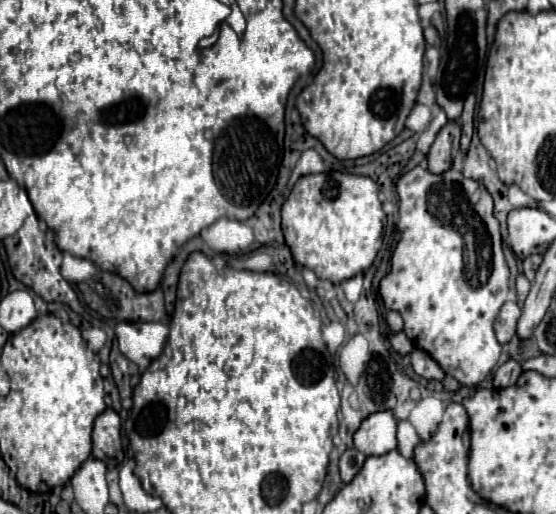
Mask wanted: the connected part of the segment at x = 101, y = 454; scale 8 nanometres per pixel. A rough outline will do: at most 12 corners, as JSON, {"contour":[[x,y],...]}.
{"contour":[[106,408],[94,422],[92,456],[116,468],[124,458],[120,416]]}

